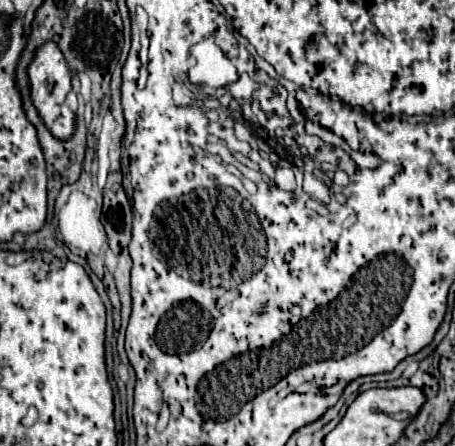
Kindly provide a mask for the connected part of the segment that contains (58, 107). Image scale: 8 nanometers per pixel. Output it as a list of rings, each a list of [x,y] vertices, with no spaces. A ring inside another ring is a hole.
[[[44,41],[36,49],[34,59],[28,67],[28,77],[30,77],[30,97],[42,123],[46,125],[46,129],[52,133],[54,139],[68,141],[76,131],[76,113],[66,105],[66,97],[72,91],[72,77],[64,55],[54,41]]]

